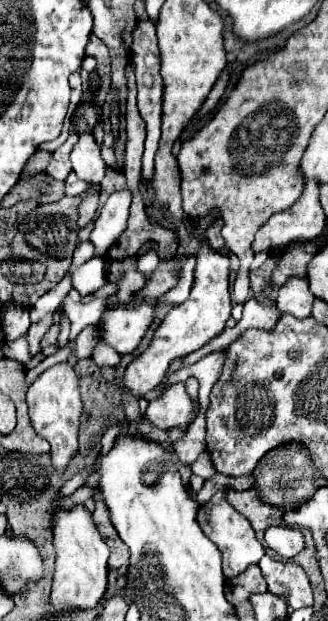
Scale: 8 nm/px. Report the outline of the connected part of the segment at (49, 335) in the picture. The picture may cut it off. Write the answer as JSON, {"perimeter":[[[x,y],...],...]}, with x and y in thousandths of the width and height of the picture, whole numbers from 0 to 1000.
{"perimeter":[[[186,501],[168,504],[168,520],[162,520],[162,527],[155,527],[155,530],[137,536],[137,543],[125,546],[125,562],[137,562],[137,559],[174,552],[174,539],[180,539],[180,510],[186,510]]]}

